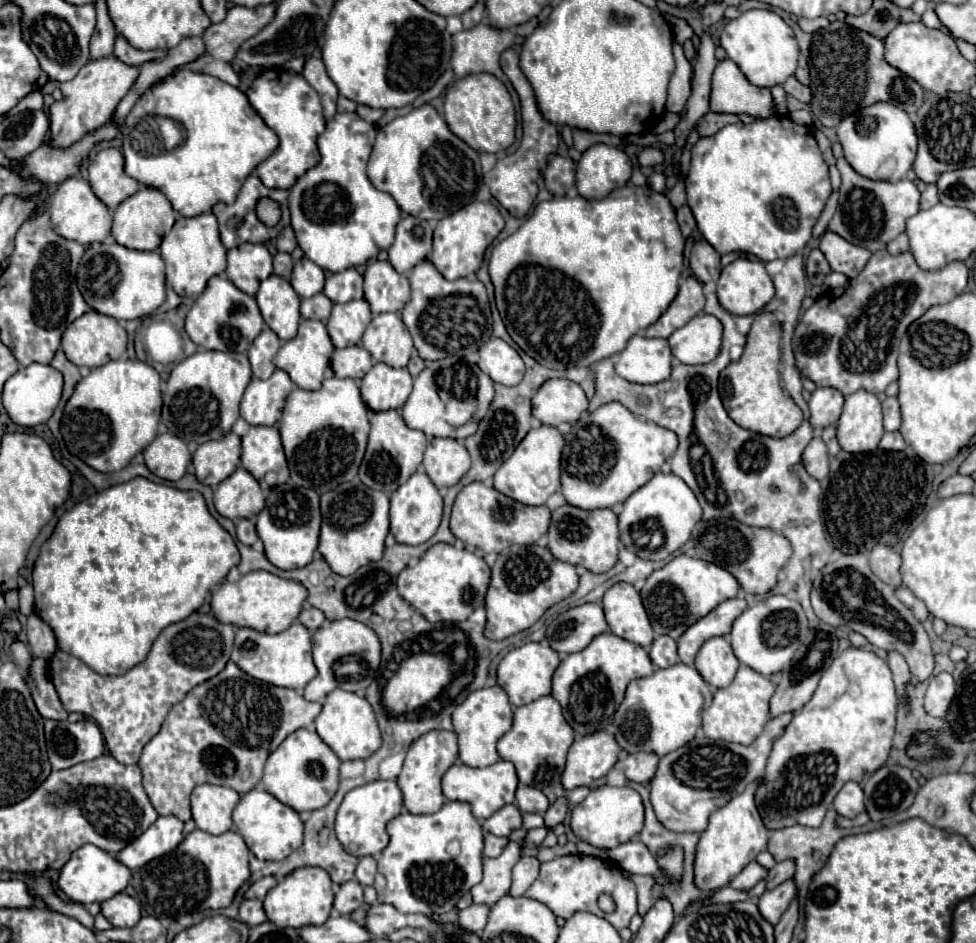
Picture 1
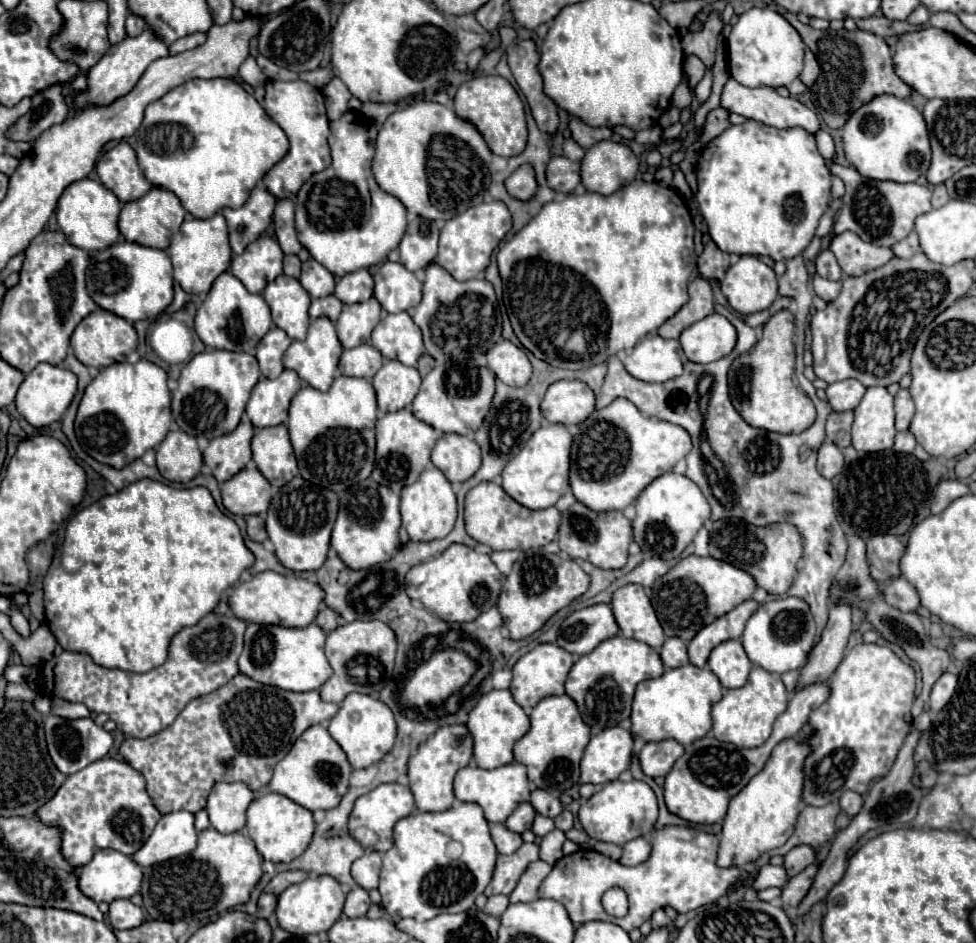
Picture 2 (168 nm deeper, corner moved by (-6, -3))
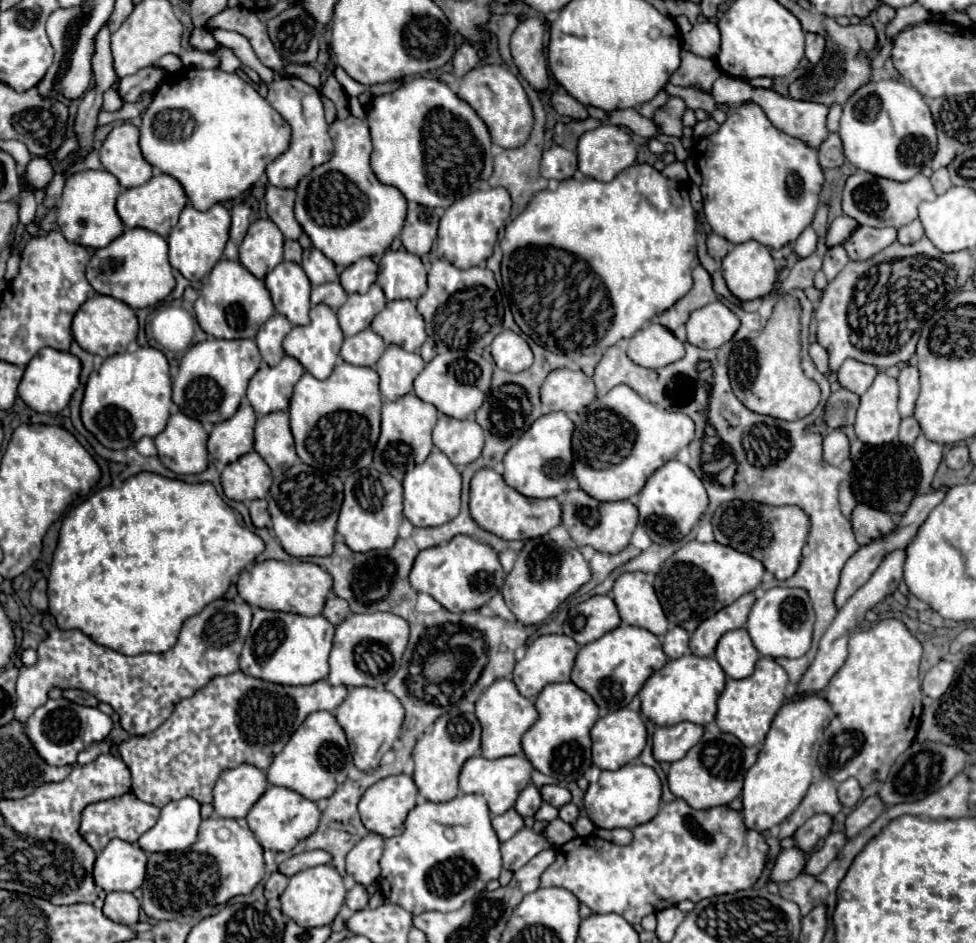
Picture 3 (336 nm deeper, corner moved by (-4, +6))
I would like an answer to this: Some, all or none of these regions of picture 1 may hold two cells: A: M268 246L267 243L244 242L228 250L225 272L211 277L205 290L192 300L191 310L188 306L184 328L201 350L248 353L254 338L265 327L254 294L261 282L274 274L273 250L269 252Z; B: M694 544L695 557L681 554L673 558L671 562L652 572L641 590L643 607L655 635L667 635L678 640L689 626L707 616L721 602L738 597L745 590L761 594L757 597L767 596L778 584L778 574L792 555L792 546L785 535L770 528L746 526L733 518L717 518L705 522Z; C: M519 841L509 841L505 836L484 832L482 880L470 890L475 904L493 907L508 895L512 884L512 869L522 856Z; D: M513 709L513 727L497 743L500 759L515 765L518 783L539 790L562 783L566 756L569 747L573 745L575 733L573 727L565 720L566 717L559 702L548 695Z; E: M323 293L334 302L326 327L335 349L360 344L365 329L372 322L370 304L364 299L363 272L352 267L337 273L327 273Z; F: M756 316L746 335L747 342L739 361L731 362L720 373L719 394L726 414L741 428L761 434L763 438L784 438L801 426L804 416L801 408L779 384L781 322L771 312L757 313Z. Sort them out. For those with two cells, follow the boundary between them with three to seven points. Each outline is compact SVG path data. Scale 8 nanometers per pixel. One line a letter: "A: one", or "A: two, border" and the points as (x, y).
A: two, border (223, 273), (241, 290), (253, 296)
B: two, border (695, 556), (724, 567), (736, 579), (741, 591)
C: two, border (509, 841), (496, 857), (484, 857)
D: one
E: two, border (363, 299), (354, 298), (334, 303)
F: one

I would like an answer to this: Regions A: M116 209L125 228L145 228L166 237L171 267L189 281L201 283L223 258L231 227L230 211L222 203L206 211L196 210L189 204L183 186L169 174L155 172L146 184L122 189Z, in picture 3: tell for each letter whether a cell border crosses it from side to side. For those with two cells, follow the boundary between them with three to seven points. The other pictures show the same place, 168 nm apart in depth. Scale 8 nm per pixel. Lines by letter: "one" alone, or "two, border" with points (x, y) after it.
A: two, border (188, 204), (180, 212), (176, 224), (167, 237)

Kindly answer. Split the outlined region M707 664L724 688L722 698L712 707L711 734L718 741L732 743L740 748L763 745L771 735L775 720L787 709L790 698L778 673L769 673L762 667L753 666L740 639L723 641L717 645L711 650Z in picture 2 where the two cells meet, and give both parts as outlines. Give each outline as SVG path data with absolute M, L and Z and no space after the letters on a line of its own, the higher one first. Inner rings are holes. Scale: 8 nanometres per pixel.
M740 639L723 641L709 655L709 670L719 678L724 690L737 689L745 685L753 663L745 654Z
M754 666L743 687L724 690L722 698L713 704L711 734L718 741L732 743L736 747L759 747L769 739L775 720L787 709L789 698L778 673L769 673L762 667Z

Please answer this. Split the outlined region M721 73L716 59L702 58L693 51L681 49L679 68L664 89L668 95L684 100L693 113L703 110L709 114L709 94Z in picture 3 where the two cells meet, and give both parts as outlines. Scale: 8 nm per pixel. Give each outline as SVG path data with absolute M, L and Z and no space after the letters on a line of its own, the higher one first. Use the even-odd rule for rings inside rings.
M681 49L679 68L671 75L669 83L675 86L697 86L712 93L713 83L721 73L716 59L702 58L693 51Z
M670 83L666 84L664 89L668 95L684 100L688 110L692 110L693 113L703 110L709 114L709 92L697 86L675 86Z

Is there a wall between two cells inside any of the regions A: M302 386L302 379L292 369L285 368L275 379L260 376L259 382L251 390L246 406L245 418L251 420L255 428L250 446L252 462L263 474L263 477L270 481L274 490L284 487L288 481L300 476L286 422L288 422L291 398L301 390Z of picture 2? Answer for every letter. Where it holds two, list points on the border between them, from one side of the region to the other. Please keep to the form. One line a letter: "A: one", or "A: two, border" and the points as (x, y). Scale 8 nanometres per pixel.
A: two, border (285, 424), (281, 423), (255, 429)

